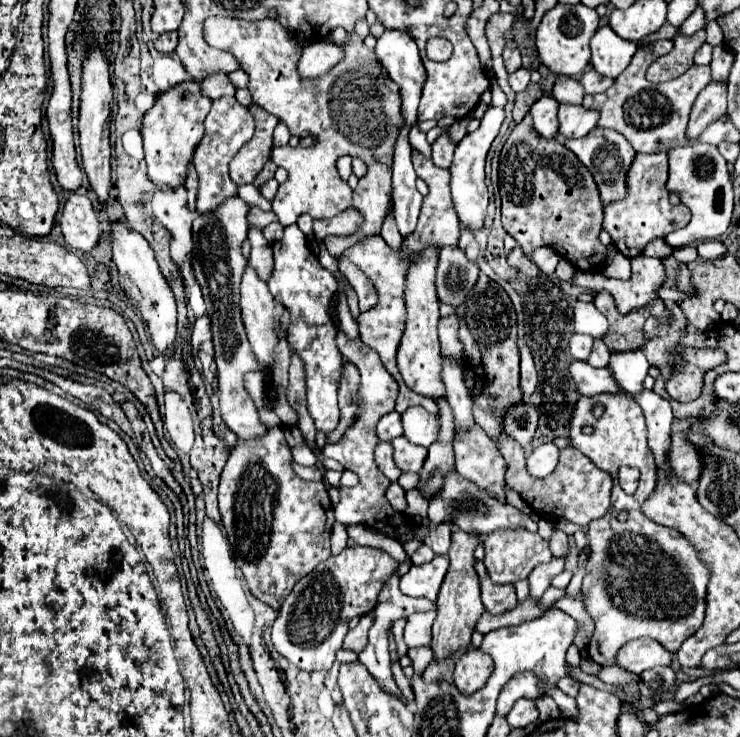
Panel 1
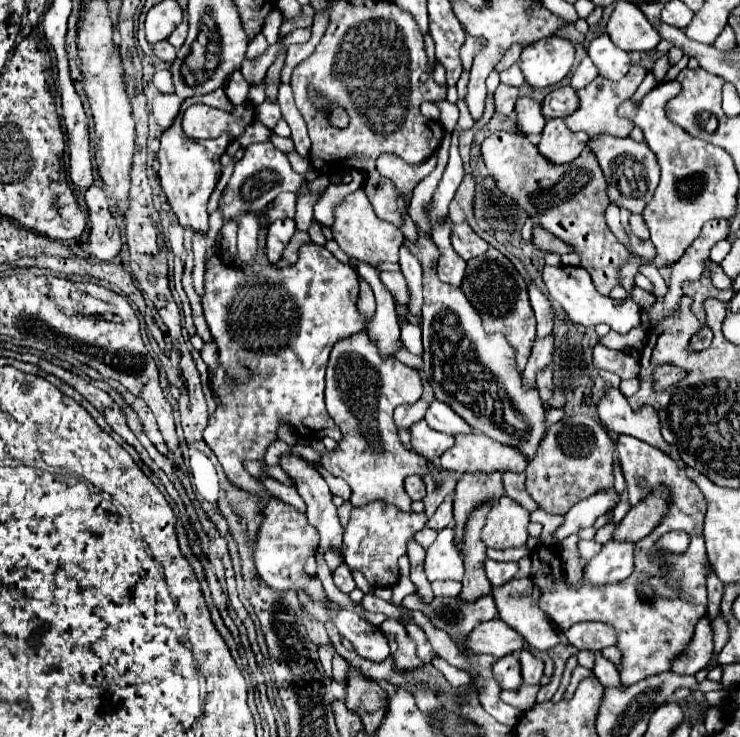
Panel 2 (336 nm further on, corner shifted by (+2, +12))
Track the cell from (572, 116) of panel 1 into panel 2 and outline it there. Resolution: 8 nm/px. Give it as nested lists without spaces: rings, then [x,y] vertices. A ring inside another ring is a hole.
[[[551,118],[541,132],[537,150],[553,164],[569,164],[583,152],[587,140],[585,132],[571,132],[561,118]]]

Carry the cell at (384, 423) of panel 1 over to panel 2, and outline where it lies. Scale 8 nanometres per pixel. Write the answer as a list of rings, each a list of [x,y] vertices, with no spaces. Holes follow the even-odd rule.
[[[439,400],[431,402],[431,406],[425,414],[425,420],[429,422],[431,428],[435,428],[439,432],[445,432],[445,434],[451,434],[451,436],[473,432],[471,426],[461,416],[457,416],[445,402],[439,402]]]

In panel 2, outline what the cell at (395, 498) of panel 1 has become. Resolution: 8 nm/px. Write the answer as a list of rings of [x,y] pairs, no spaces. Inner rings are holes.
[[[409,476],[405,480],[405,490],[411,496],[411,500],[423,500],[425,496],[425,482],[421,476]]]

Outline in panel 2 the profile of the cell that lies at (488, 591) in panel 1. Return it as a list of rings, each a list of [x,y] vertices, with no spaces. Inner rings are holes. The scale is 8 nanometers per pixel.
[[[487,560],[485,562],[485,572],[487,578],[493,586],[501,586],[505,582],[509,582],[515,572],[517,572],[517,562],[495,562],[495,560]]]

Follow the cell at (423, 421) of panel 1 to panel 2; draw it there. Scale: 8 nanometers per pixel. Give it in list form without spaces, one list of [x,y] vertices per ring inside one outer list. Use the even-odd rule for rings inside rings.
[[[485,434],[455,436],[455,446],[449,448],[439,466],[457,474],[491,474],[491,472],[523,472],[527,460],[513,448],[503,446]]]

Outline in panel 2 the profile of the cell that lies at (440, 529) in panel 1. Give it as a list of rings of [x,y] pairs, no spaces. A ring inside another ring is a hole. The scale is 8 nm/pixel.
[[[445,498],[443,504],[437,508],[435,516],[427,522],[427,526],[433,530],[443,530],[451,524],[451,520],[453,520],[453,498]]]

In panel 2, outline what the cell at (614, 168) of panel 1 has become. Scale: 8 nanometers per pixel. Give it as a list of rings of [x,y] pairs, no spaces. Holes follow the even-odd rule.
[[[609,134],[589,140],[587,146],[595,152],[605,172],[605,178],[609,182],[609,200],[629,210],[631,214],[641,214],[659,184],[659,164],[651,148],[645,142],[635,142],[633,138],[617,138]]]

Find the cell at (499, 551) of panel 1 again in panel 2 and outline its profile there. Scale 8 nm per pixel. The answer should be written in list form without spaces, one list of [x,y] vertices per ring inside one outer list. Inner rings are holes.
[[[501,496],[487,514],[487,524],[481,538],[489,548],[497,550],[523,546],[529,538],[527,524],[529,512],[515,500],[509,500],[509,496]]]

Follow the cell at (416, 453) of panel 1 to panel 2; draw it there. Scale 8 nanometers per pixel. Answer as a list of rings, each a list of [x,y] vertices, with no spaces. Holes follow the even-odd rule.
[[[419,420],[411,428],[411,446],[415,448],[415,452],[423,454],[429,462],[437,462],[439,456],[445,450],[449,450],[453,444],[455,444],[453,436],[429,428],[425,420]]]

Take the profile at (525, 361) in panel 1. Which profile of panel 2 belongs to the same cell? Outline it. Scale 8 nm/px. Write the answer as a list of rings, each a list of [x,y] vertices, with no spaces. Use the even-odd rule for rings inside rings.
[[[529,280],[529,300],[537,318],[537,338],[547,336],[553,330],[553,306],[549,302],[549,298],[539,290],[539,286]]]

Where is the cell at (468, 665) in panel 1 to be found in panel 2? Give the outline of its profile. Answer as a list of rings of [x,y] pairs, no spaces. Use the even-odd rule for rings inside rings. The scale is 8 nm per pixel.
[[[493,618],[489,622],[479,624],[471,636],[467,638],[467,648],[473,654],[493,654],[495,658],[503,658],[507,654],[519,652],[525,646],[525,640],[511,626]]]

